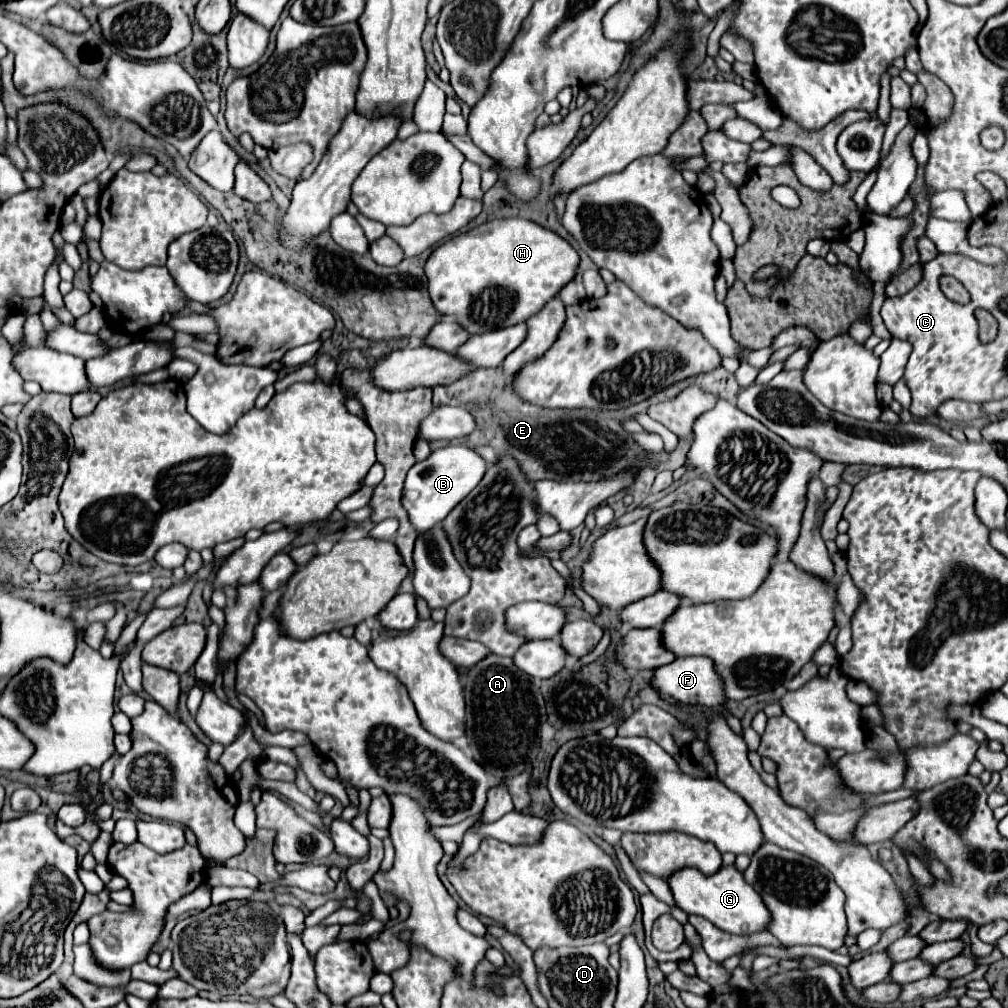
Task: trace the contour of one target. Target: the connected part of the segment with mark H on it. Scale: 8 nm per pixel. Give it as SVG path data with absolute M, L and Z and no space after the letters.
M508 217L488 221L442 243L426 261L426 275L430 283L430 297L436 309L440 313L456 315L456 321L468 333L478 335L492 329L518 325L536 315L552 297L560 293L564 285L568 285L576 277L578 263L580 255L558 233L522 217Z

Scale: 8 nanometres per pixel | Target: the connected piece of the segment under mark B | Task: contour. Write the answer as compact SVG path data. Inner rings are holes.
M448 445L432 451L424 461L418 461L408 471L402 497L402 505L410 515L412 527L418 533L426 533L440 523L442 517L446 517L446 513L450 513L450 509L454 509L454 505L458 505L458 501L462 501L480 483L486 467L486 461L466 445Z

